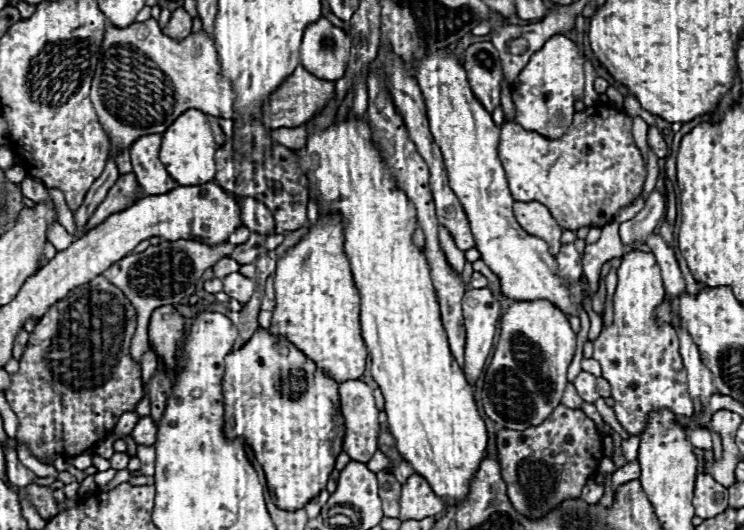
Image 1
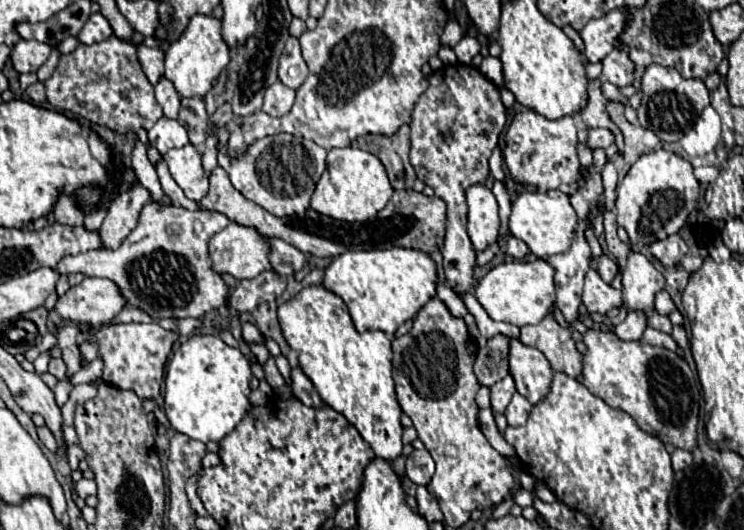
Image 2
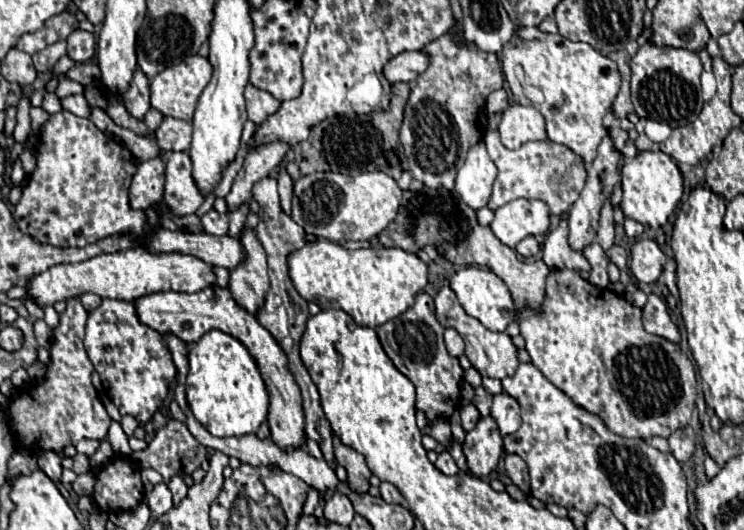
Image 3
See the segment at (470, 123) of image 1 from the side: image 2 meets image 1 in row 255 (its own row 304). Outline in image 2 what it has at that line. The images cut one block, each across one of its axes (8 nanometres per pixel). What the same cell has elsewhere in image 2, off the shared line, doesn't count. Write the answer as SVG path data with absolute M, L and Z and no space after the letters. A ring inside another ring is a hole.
M540 258L534 262L504 262L494 266L486 276L478 280L474 296L492 320L510 322L514 326L538 324L546 316L548 308L554 304L556 298L552 276L554 270L546 260Z

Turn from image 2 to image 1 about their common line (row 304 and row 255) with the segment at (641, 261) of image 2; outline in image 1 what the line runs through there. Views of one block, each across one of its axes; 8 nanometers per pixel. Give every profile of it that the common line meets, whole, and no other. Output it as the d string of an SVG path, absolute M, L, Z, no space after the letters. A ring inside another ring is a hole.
M630 252L622 256L622 264L618 268L618 286L614 292L614 320L608 328L602 326L600 336L594 340L592 358L600 362L602 376L612 386L612 398L616 400L614 412L618 422L628 434L642 434L648 422L650 412L654 410L670 410L676 416L692 416L694 400L686 388L686 370L682 364L682 356L678 352L678 336L670 324L658 324L654 312L664 302L664 286L660 278L660 266L652 252Z

